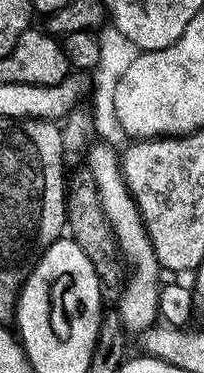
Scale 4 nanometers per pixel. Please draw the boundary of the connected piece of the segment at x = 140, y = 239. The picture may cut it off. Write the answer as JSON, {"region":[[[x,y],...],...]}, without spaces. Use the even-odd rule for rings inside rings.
{"region":[[[96,144],[86,151],[90,177],[95,179],[101,208],[107,217],[107,223],[113,228],[119,245],[120,255],[129,267],[129,273],[122,287],[123,295],[119,298],[117,311],[128,331],[144,332],[156,325],[159,318],[159,287],[161,285],[161,267],[147,228],[143,225],[143,215],[139,213],[123,180],[121,158],[114,145]],[[95,146],[95,147],[94,147]],[[127,286],[127,287],[126,287]]]}

